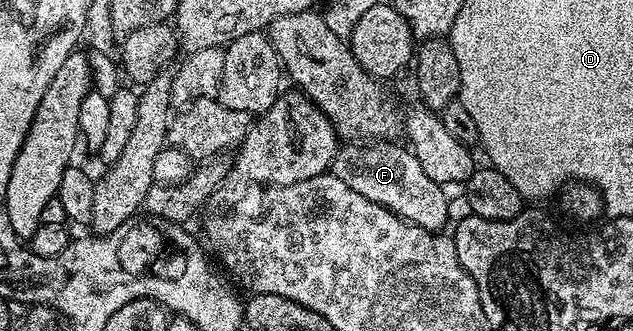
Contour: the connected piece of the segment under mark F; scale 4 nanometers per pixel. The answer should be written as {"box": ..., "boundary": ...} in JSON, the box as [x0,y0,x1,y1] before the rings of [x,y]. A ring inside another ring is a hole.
{"box":[332,140,450,232],"boundary":[[[390,140],[343,145],[333,160],[332,172],[344,180],[352,192],[360,192],[360,196],[388,208],[405,222],[431,232],[441,231],[450,214],[450,202],[445,194],[447,191],[423,171],[410,148],[394,145],[398,144]]]}

